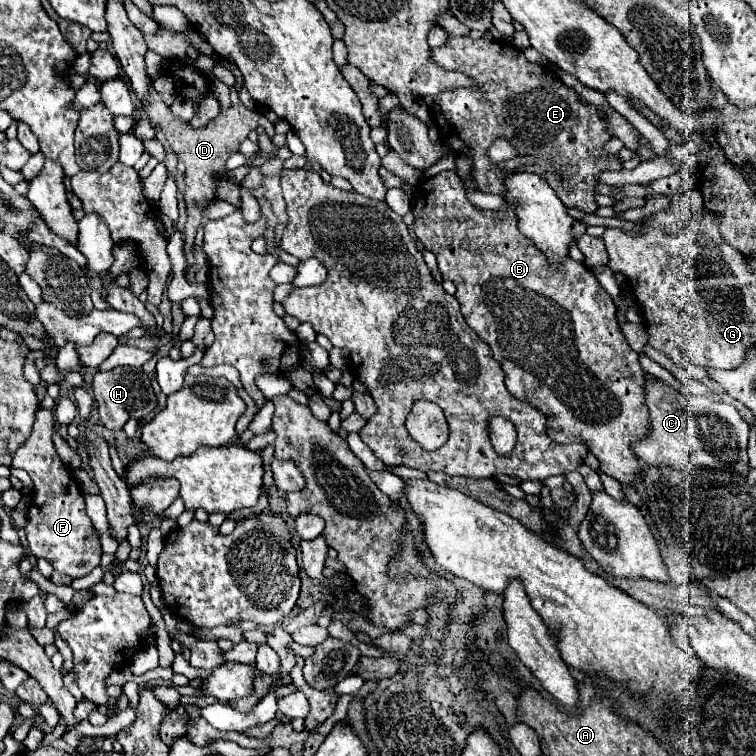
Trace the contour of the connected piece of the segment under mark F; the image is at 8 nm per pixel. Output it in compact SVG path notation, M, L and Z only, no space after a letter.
M39 409L31 437L13 455L13 467L27 471L33 481L33 507L29 507L27 511L25 525L29 553L35 559L47 559L55 571L77 579L89 575L89 571L101 563L103 551L99 545L99 537L91 525L91 519L85 513L83 493L77 487L77 481L71 477L69 467L55 451L51 439L53 433L53 411Z

